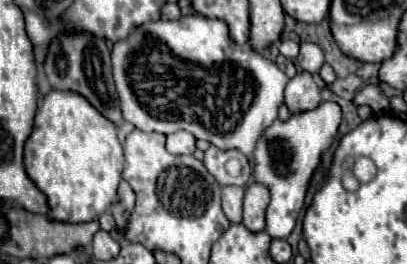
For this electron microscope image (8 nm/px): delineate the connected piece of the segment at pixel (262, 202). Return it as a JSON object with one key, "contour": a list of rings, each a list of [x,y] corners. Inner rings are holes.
{"contour":[[[252,183],[246,187],[242,223],[250,231],[262,231],[264,229],[264,217],[266,217],[268,203],[270,203],[270,195],[268,195],[268,189],[264,185]]]}

